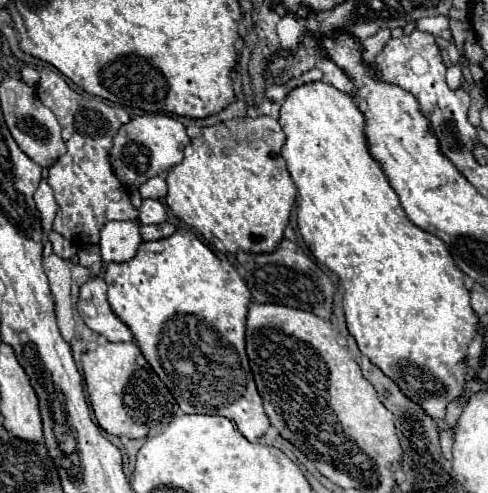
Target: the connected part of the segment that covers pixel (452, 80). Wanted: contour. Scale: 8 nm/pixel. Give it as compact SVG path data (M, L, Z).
M458 61L456 65L448 67L448 75L446 81L450 87L460 87L462 85L462 61Z

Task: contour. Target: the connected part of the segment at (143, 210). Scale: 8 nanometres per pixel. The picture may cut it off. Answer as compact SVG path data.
M144 199L142 207L140 207L140 223L142 225L156 225L156 223L164 223L166 221L166 209L160 201L156 199Z

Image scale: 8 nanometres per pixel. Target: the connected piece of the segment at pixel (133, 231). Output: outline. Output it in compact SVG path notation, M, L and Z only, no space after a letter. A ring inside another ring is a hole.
M110 221L100 231L100 251L104 263L126 263L134 259L142 243L136 221Z

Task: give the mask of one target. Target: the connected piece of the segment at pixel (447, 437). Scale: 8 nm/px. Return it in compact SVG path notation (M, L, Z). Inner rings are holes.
M440 431L440 445L442 445L442 453L444 457L450 461L452 459L452 431Z

